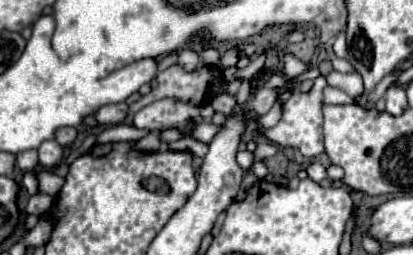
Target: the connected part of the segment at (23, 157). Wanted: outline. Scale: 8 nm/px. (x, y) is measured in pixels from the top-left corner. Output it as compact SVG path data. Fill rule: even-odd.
M26 150L26 152L20 152L20 154L16 156L16 164L18 164L24 172L34 170L34 168L38 166L38 154L36 154L36 150Z

